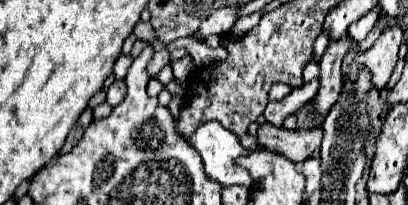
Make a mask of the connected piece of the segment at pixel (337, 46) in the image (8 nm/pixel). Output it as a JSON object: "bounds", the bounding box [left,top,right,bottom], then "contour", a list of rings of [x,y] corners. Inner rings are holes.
{"bounds":[313,38,353,116],"contour":[[[351,38],[329,42],[323,58],[319,60],[319,66],[321,66],[321,78],[319,78],[321,80],[321,88],[319,88],[317,96],[313,98],[313,108],[317,110],[319,116],[325,116],[329,112],[331,104],[341,94],[341,86],[343,86],[341,64],[343,64],[343,58],[347,56],[347,52],[351,50],[351,46],[353,46]]]}

